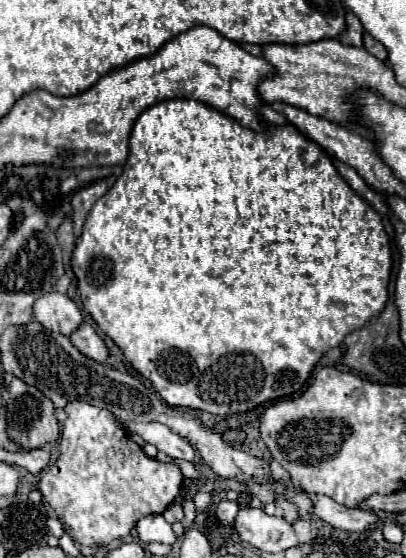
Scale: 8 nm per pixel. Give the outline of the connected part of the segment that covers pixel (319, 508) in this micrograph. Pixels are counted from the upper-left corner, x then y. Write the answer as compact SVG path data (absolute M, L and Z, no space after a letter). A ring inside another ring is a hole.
M325 495L313 497L313 515L329 523L331 527L345 529L345 531L357 531L357 533L369 529L377 521L375 513L339 505L333 499L327 499Z

